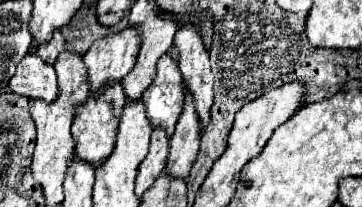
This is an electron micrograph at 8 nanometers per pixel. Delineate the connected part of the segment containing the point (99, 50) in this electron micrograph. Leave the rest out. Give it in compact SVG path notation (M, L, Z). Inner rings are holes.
M125 26L123 30L93 42L93 46L83 56L83 62L89 70L91 92L105 82L123 80L123 76L129 74L135 64L139 44L141 26Z

